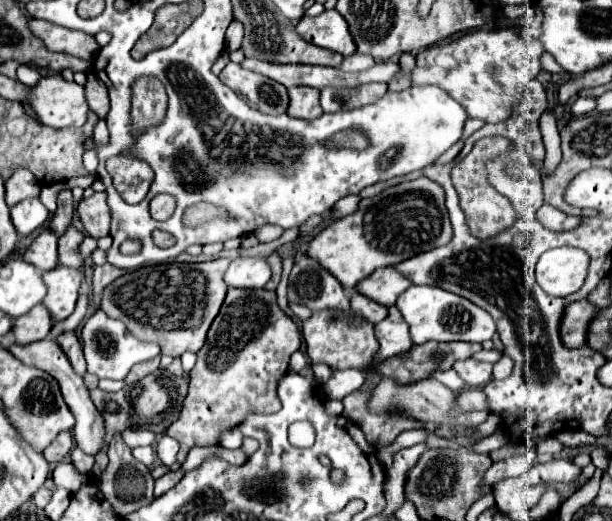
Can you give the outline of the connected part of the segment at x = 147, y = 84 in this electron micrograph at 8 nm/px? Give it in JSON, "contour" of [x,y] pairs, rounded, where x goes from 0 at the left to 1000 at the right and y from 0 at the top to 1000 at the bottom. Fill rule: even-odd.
{"contour":[[[227,152],[217,163],[217,209],[214,225],[221,244],[257,240],[270,221],[275,186],[258,152]]]}

